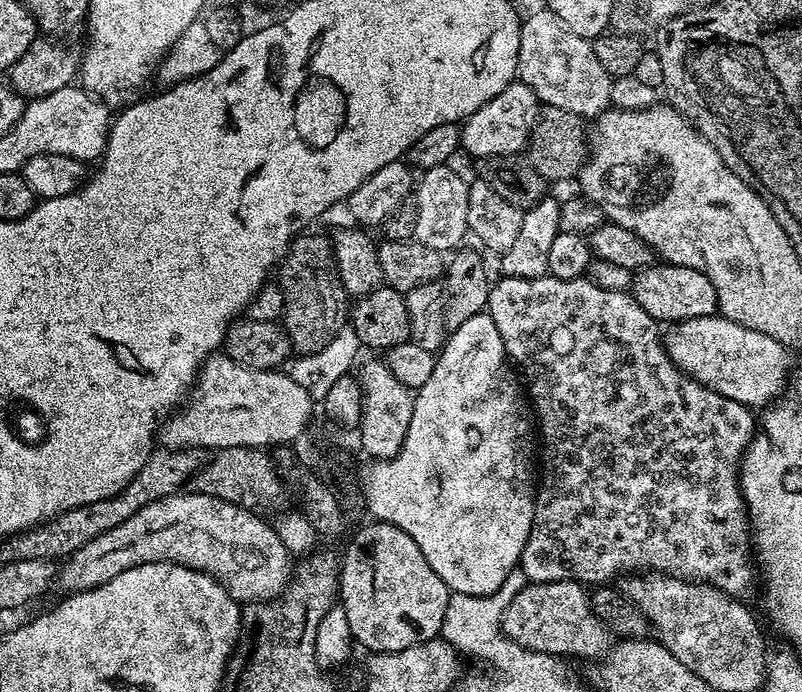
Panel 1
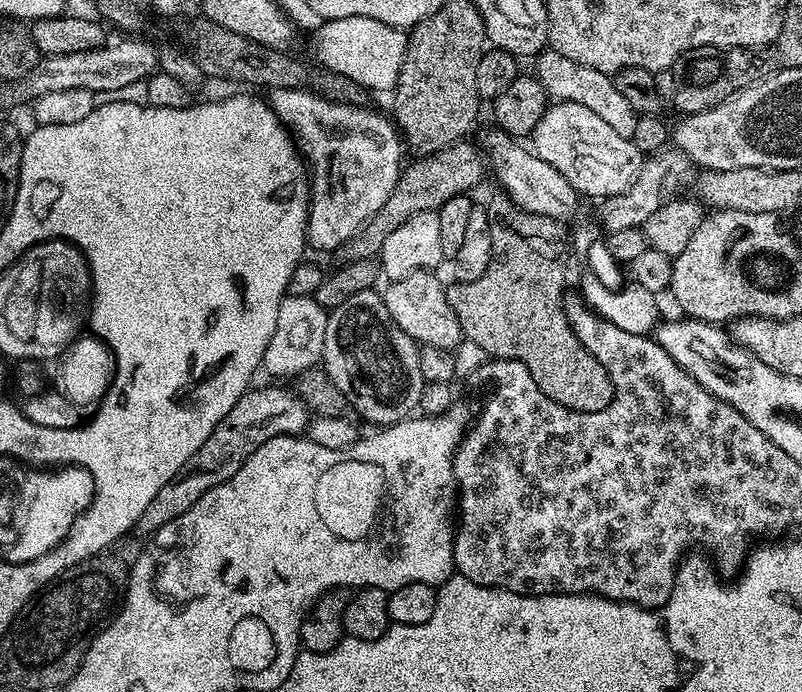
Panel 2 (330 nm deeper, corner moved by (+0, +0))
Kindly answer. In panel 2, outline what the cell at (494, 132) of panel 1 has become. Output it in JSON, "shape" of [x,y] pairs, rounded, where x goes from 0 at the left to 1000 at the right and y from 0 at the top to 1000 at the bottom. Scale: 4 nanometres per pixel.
{"shape":[[[702,147],[690,149],[680,159],[662,194],[661,214],[676,234],[683,234],[696,246],[728,286],[768,285],[786,276],[805,227],[789,201],[776,199],[776,194],[769,194],[757,176],[751,176],[741,159]]]}

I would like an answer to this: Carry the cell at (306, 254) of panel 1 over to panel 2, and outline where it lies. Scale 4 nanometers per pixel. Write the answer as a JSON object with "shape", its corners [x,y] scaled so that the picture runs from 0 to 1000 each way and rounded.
{"shape":[[[575,205],[555,214],[552,220],[520,230],[520,237],[514,237],[510,243],[507,238],[500,247],[499,262],[491,269],[489,283],[481,286],[476,303],[471,303],[471,309],[459,318],[448,338],[434,347],[426,360],[428,368],[434,368],[433,374],[439,379],[473,371],[476,350],[481,350],[485,338],[496,327],[501,327],[501,321],[516,315],[524,306],[545,308],[552,295],[561,292],[561,286],[587,279],[587,272],[596,270],[603,260],[606,225],[592,207],[584,207]]]}

